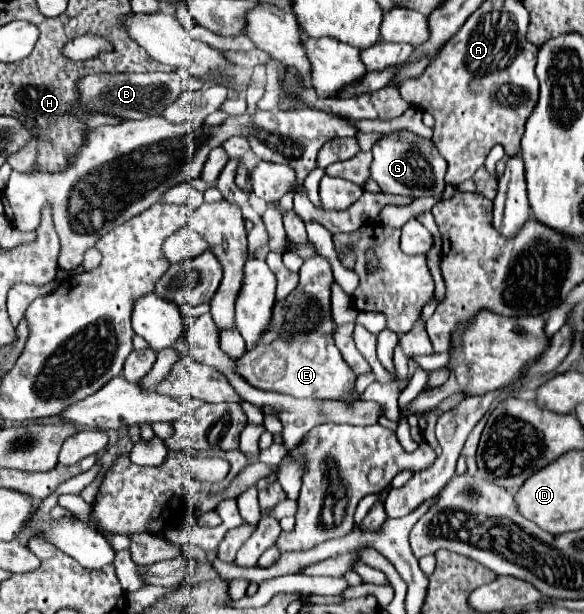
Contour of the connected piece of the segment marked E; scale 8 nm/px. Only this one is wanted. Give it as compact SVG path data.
M314 256L304 262L300 270L300 284L298 288L284 300L284 304L274 304L274 316L270 322L270 330L262 336L260 344L252 350L248 350L236 364L238 372L256 388L288 394L294 398L318 398L318 400L344 400L344 402L356 402L360 400L358 394L354 394L356 376L350 370L350 366L344 362L340 350L336 348L332 340L334 324L330 318L330 284L332 284L332 266L324 256Z

